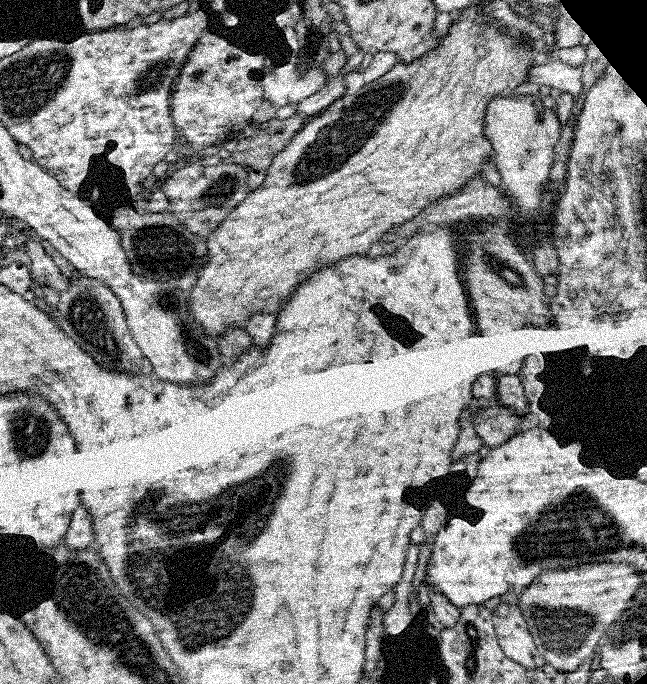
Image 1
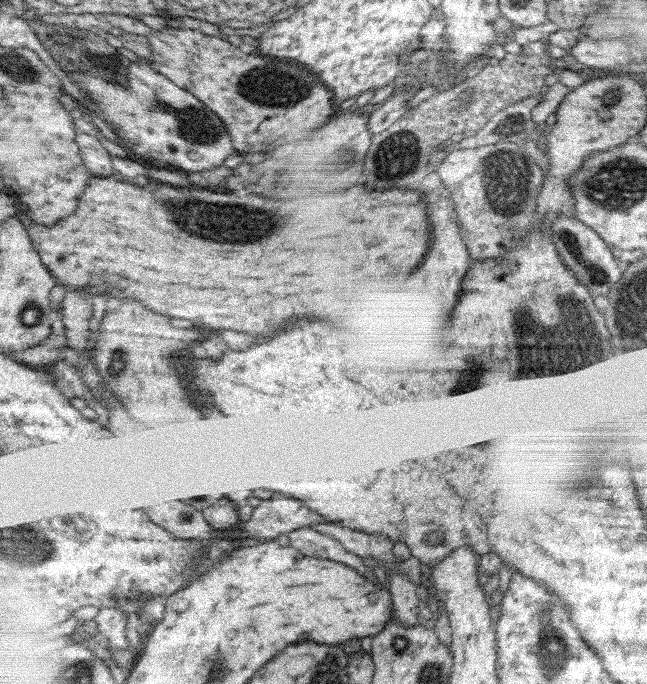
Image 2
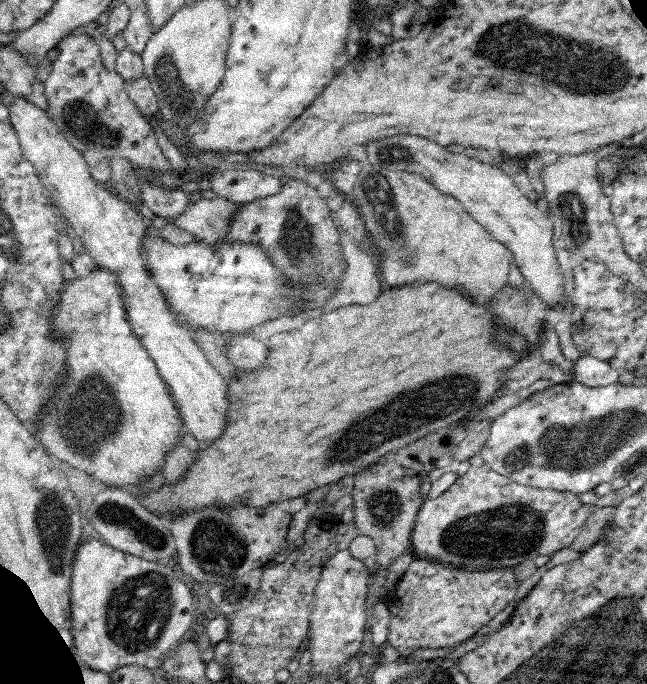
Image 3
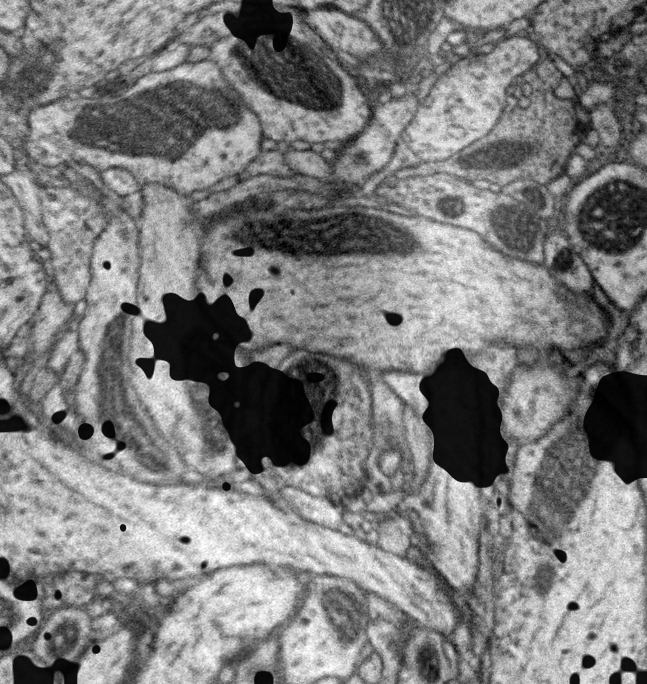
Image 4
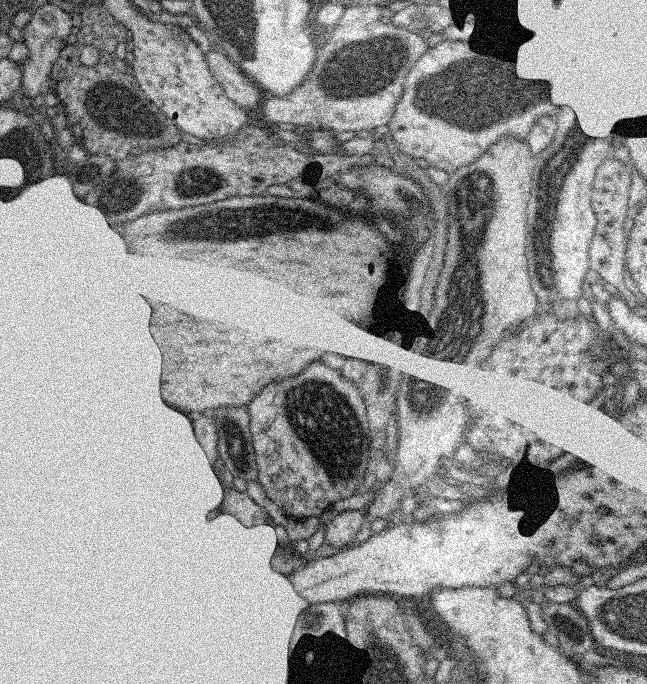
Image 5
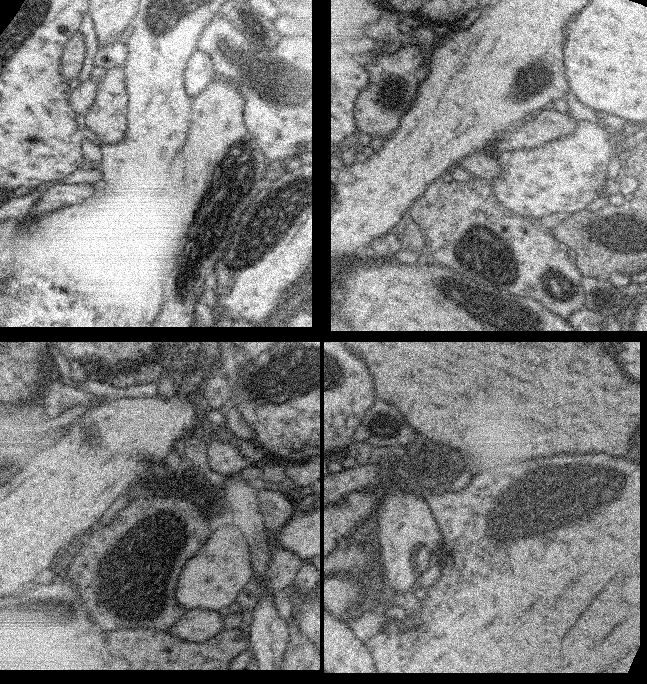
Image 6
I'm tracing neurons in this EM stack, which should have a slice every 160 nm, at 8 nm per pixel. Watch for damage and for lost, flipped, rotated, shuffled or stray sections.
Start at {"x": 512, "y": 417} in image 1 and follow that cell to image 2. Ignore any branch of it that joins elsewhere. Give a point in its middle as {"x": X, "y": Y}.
{"x": 278, "y": 517}

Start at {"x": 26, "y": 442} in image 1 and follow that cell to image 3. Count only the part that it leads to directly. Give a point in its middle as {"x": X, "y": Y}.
{"x": 126, "y": 609}

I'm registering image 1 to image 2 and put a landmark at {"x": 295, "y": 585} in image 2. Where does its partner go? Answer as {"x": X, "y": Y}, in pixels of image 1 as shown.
{"x": 503, "y": 506}

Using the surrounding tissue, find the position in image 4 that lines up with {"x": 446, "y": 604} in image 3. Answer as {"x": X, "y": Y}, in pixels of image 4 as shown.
{"x": 363, "y": 55}

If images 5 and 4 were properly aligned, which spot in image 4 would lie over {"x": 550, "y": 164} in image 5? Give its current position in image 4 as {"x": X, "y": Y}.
{"x": 118, "y": 203}

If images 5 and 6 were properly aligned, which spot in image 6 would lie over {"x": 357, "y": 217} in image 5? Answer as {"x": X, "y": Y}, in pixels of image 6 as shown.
{"x": 354, "y": 237}

